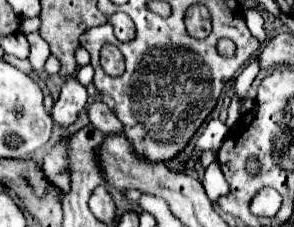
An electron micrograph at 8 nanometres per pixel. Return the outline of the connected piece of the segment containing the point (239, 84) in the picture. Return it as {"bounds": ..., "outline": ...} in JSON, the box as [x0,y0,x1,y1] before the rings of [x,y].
{"bounds":[234,58,259,115],"outline":[[[256,58],[243,69],[234,82],[237,94],[239,95],[239,113],[241,115],[246,111],[246,107],[244,107],[244,97],[247,95],[259,71],[259,59]]]}

